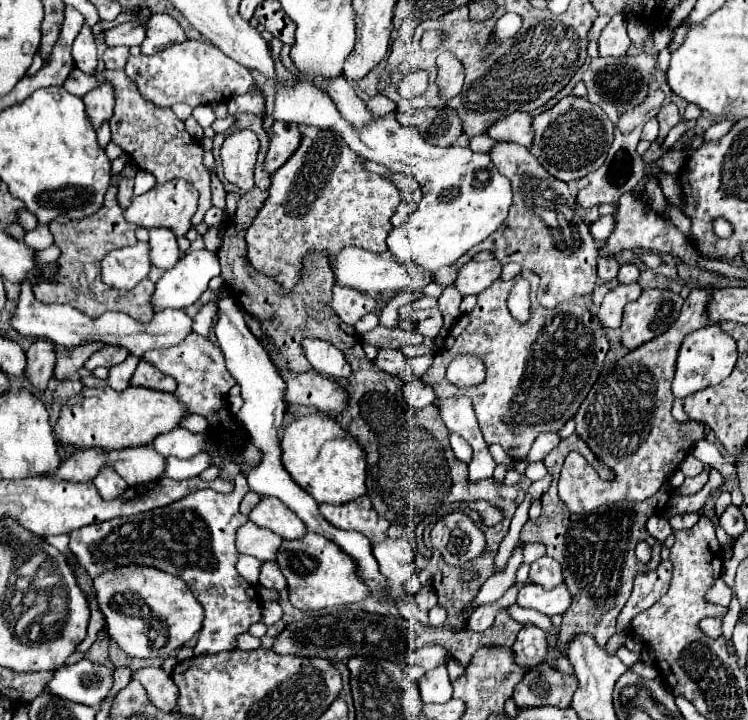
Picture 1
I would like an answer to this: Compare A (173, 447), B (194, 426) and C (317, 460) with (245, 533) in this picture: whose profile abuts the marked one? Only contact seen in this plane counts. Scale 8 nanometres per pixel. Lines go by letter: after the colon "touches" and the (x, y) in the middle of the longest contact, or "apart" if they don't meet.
A: apart
B: apart
C: apart

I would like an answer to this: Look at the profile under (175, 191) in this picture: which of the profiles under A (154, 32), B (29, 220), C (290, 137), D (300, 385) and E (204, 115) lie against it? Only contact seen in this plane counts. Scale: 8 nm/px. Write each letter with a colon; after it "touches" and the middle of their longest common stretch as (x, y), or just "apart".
A: apart
B: apart
C: apart
D: apart
E: apart

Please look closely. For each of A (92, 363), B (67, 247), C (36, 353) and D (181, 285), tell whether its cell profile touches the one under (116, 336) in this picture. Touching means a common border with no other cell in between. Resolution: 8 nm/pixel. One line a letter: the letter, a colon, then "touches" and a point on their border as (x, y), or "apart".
A: touches (120, 346)
B: touches (86, 313)
C: touches (43, 339)
D: touches (169, 308)

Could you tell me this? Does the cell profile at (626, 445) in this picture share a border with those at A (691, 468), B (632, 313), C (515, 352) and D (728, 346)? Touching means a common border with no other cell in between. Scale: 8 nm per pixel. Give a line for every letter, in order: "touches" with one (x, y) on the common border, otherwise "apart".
A: touches (684, 459)
B: touches (663, 332)
C: touches (587, 394)
D: touches (678, 353)

